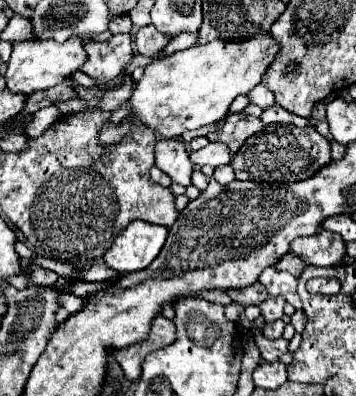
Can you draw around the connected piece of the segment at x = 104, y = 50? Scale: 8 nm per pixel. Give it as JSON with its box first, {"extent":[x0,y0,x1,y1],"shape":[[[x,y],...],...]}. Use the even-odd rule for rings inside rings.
{"extent":[81,35,133,85],"shape":[[[113,35],[111,41],[85,41],[87,61],[81,71],[95,79],[97,85],[115,81],[123,71],[125,65],[133,57],[133,43],[131,35]]]}

